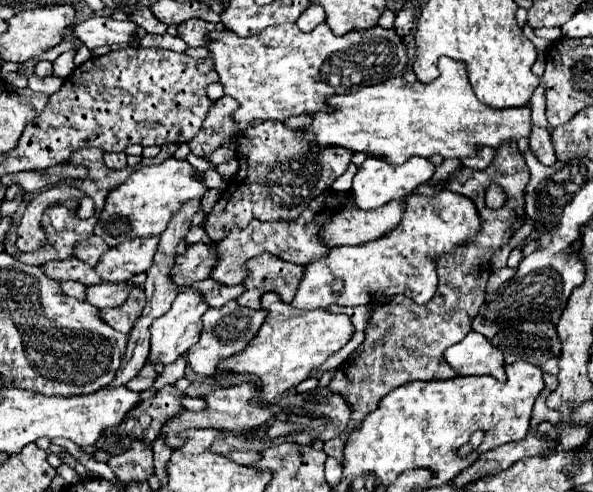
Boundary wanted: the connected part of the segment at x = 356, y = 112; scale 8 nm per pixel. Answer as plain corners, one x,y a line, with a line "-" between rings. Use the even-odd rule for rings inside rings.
442,56
440,60
440,76
430,82
414,82
412,86
400,76
392,78
392,82
382,82
380,86
368,86
352,94
340,94
328,100
330,112
316,112
314,122
306,126
306,132
314,132
316,144
318,146
344,146
352,152
366,152
370,156
382,156
384,160
392,164
402,164
412,156
422,156
422,158
432,158
436,154
444,158
468,158
468,156
478,156
478,150
482,146
492,146
500,148
504,142
518,142
520,138
530,138
532,134
532,118
530,118
530,108
520,106
520,108
502,108
496,110
492,106
482,104
470,84
468,84
468,70
464,62
458,62
454,58

